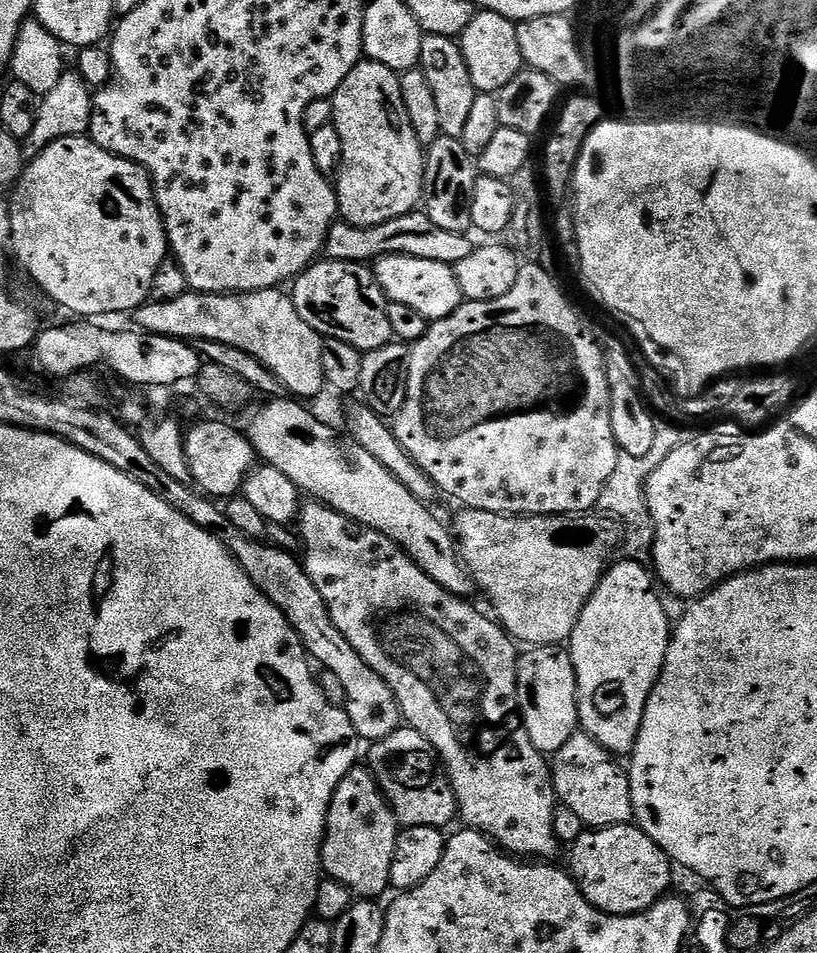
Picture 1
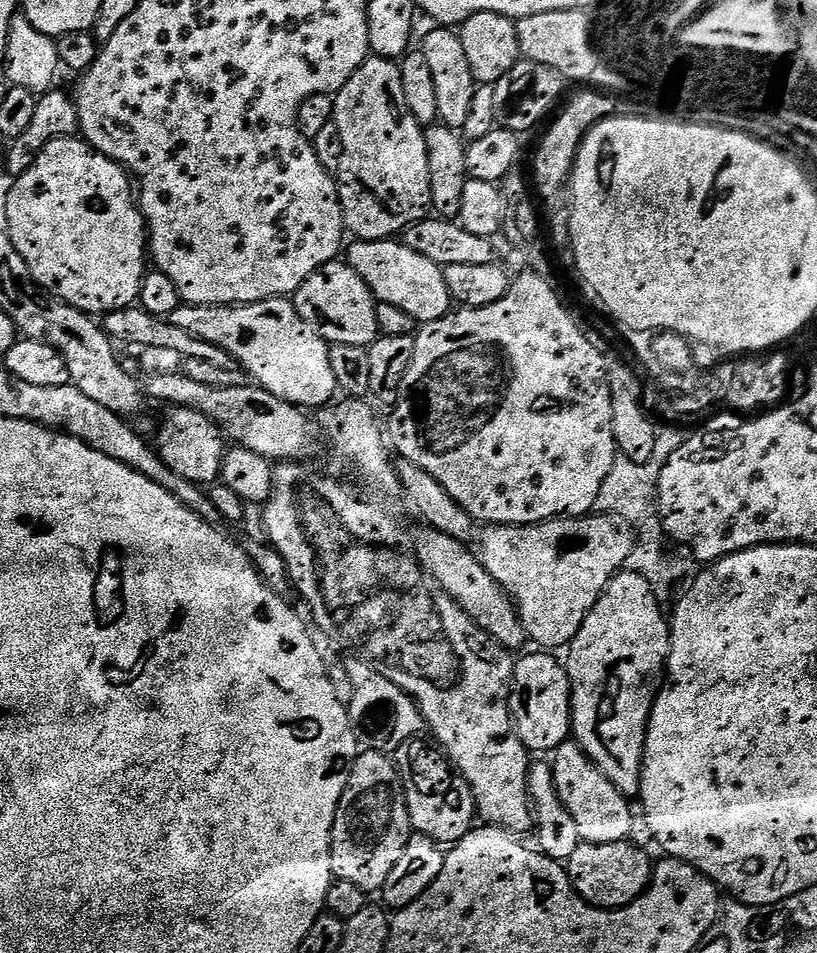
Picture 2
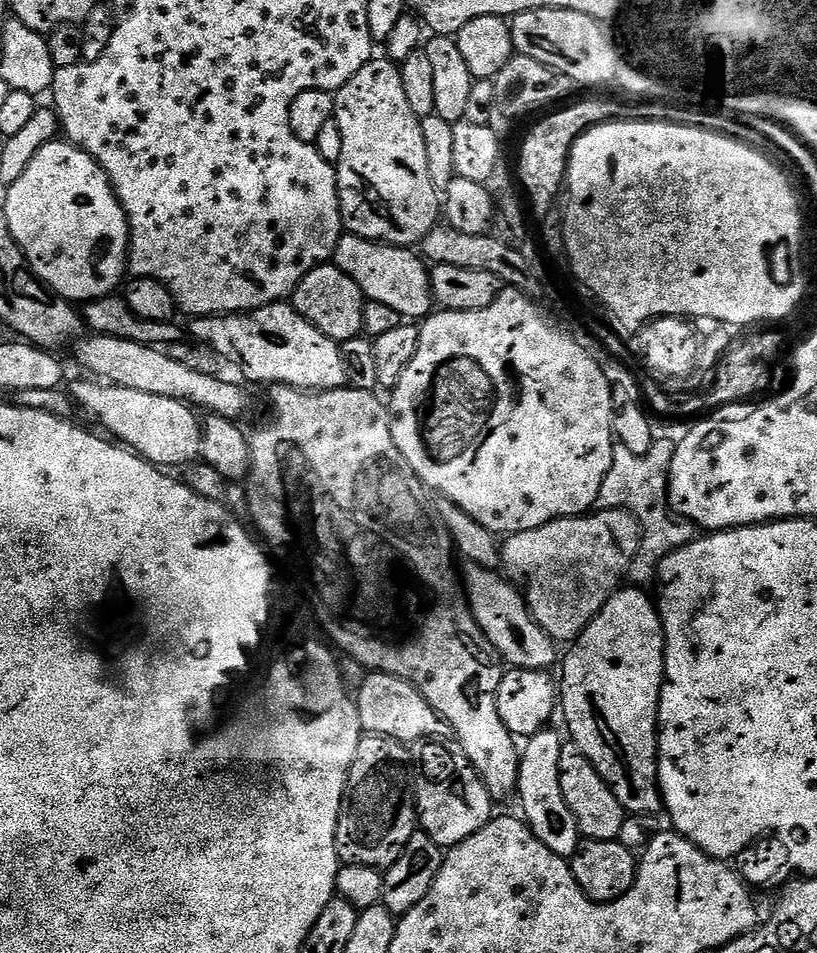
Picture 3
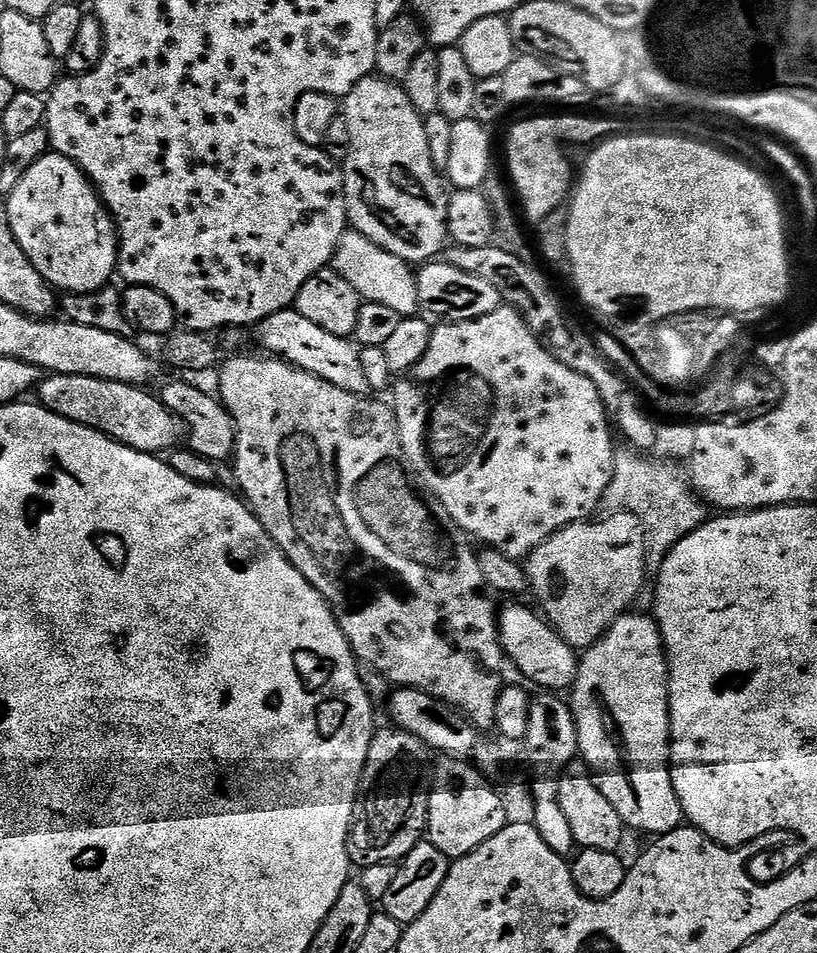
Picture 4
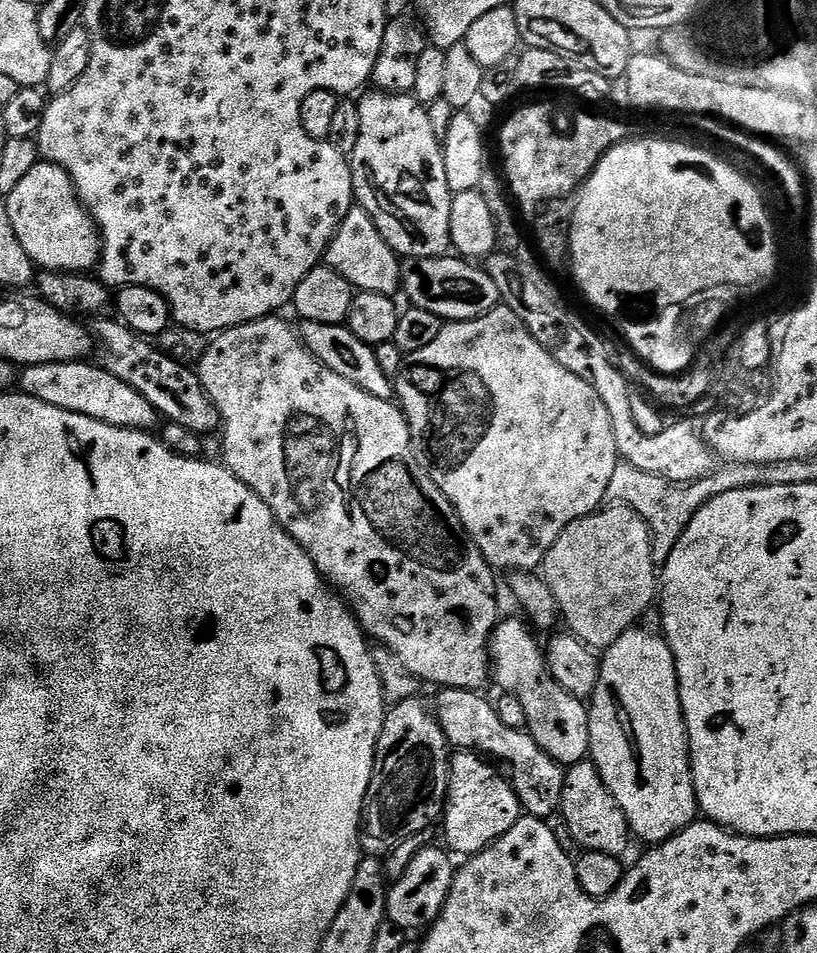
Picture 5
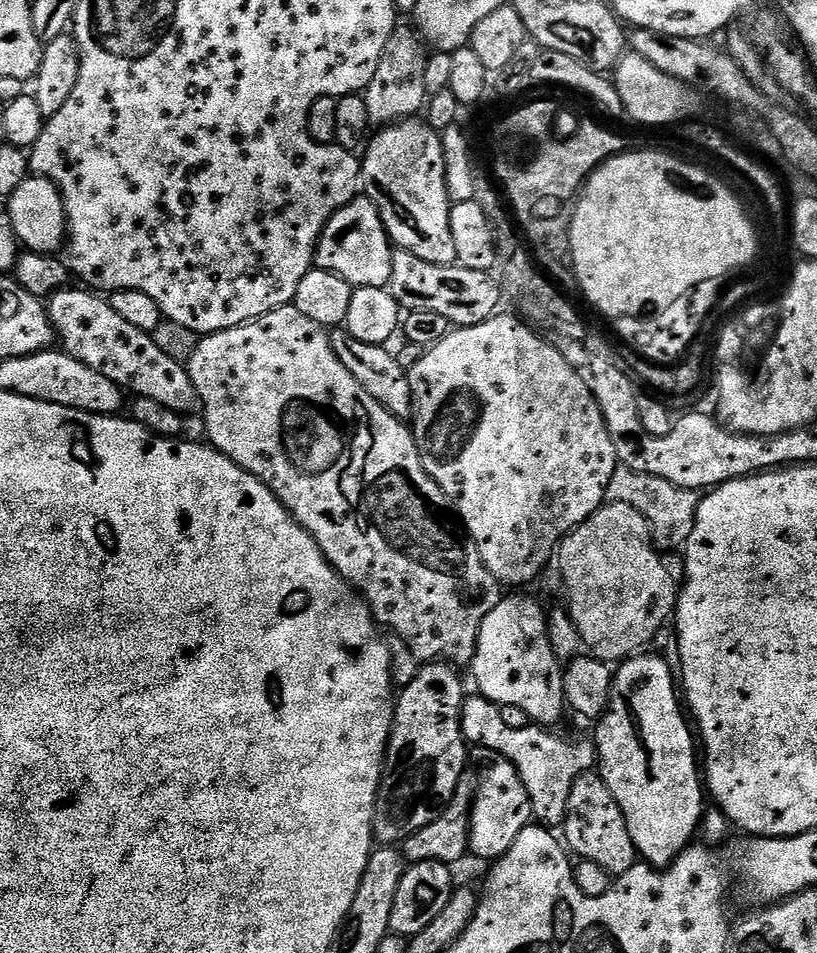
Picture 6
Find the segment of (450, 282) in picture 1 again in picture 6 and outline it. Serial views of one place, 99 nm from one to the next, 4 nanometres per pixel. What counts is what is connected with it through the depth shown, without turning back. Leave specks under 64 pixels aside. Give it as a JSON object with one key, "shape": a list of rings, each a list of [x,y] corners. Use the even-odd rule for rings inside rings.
{"shape":[[[360,194],[346,207],[339,208],[326,222],[316,244],[315,267],[341,276],[353,288],[387,288],[392,269],[394,245],[388,238],[382,218],[367,196]]]}

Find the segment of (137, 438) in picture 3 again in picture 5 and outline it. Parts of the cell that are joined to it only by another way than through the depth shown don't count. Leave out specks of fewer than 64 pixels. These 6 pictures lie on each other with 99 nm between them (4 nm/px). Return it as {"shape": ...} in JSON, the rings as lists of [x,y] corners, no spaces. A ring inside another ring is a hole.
{"shape":[[[71,360],[65,364],[29,364],[19,373],[18,388],[25,396],[33,396],[50,406],[58,406],[62,410],[70,410],[74,414],[82,414],[86,418],[94,418],[98,422],[106,422],[119,428],[152,430],[157,427],[158,413],[138,390],[126,386],[122,378],[114,378],[105,368],[92,362]]]}

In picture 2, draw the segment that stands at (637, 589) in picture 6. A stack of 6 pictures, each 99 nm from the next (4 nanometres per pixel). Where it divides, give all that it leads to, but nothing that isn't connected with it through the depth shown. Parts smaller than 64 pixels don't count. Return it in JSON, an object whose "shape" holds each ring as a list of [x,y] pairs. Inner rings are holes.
{"shape":[[[599,514],[548,520],[545,524],[494,524],[485,532],[482,559],[486,570],[512,597],[527,639],[544,650],[571,645],[584,619],[594,610],[608,583],[625,567],[637,543],[630,524],[616,516]]]}

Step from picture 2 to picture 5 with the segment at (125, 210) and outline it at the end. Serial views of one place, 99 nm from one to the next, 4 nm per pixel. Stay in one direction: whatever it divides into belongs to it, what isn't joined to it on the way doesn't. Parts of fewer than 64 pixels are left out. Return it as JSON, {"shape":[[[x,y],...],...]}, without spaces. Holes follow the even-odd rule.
{"shape":[[[38,162],[6,197],[10,226],[37,269],[88,274],[99,265],[102,241],[95,220],[76,195],[72,179],[57,164]]]}

